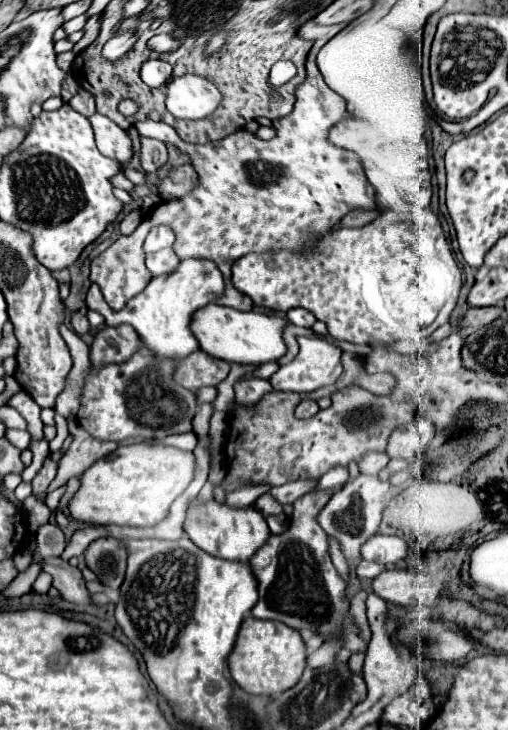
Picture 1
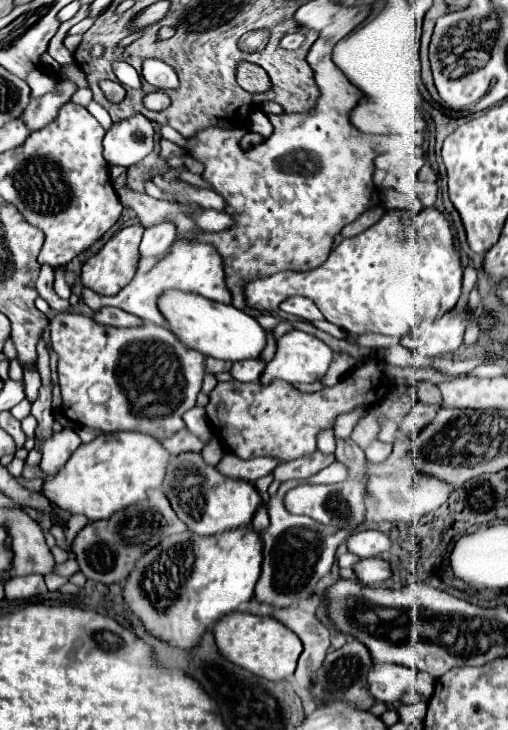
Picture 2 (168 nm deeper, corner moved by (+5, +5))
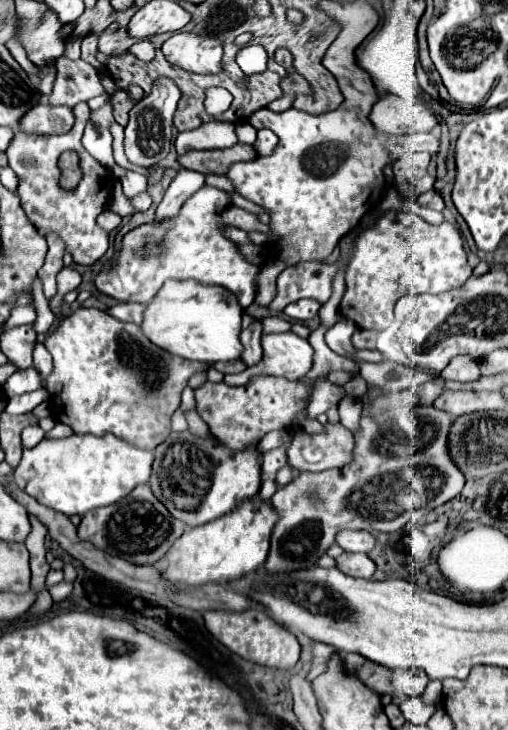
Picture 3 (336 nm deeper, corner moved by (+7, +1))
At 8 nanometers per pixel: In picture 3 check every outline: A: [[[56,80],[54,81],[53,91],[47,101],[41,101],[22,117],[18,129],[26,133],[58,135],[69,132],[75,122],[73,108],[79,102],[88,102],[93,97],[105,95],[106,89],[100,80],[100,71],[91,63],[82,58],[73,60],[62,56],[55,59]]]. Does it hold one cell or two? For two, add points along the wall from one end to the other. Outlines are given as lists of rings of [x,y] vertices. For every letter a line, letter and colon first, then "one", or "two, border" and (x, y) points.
A: two, border (46, 101), (50, 104), (66, 104), (73, 107)

